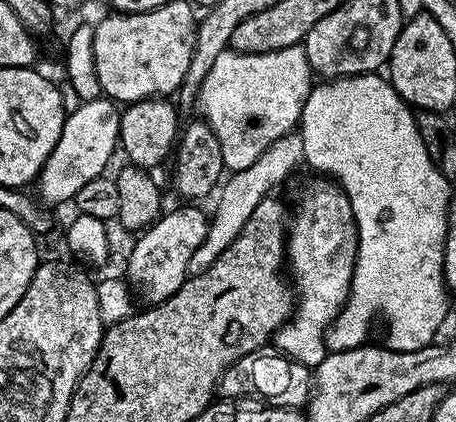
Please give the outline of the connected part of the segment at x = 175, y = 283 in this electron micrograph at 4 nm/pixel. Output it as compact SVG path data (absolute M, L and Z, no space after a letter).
M183 203L180 209L168 208L147 229L138 234L131 258L127 261L126 280L147 300L148 306L159 305L173 295L187 280L187 264L206 237L209 217L195 203Z

